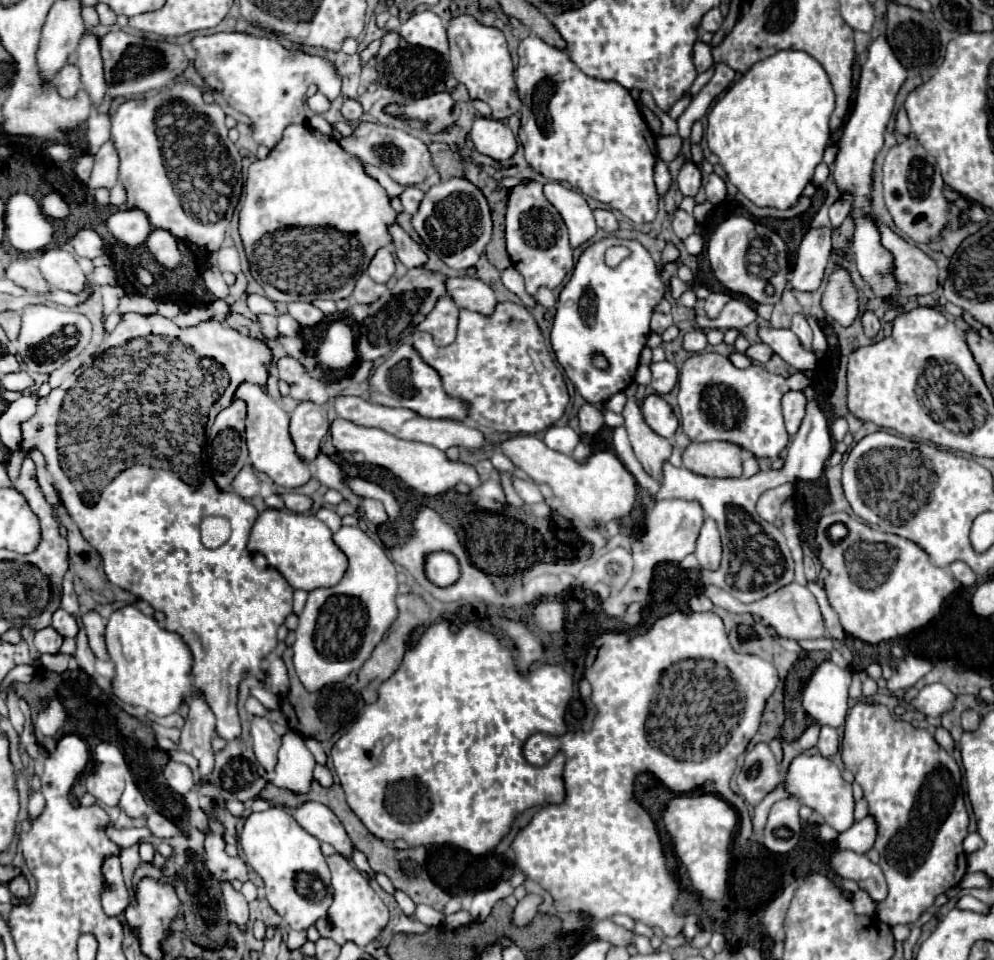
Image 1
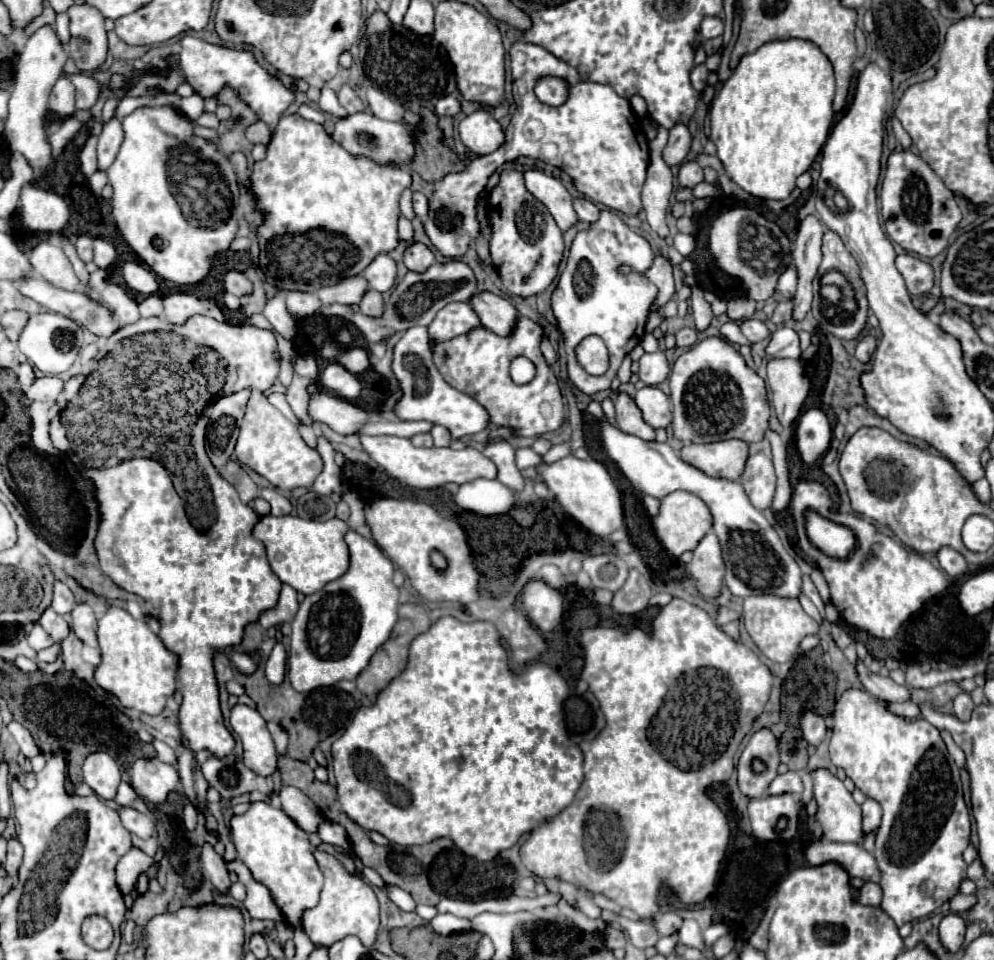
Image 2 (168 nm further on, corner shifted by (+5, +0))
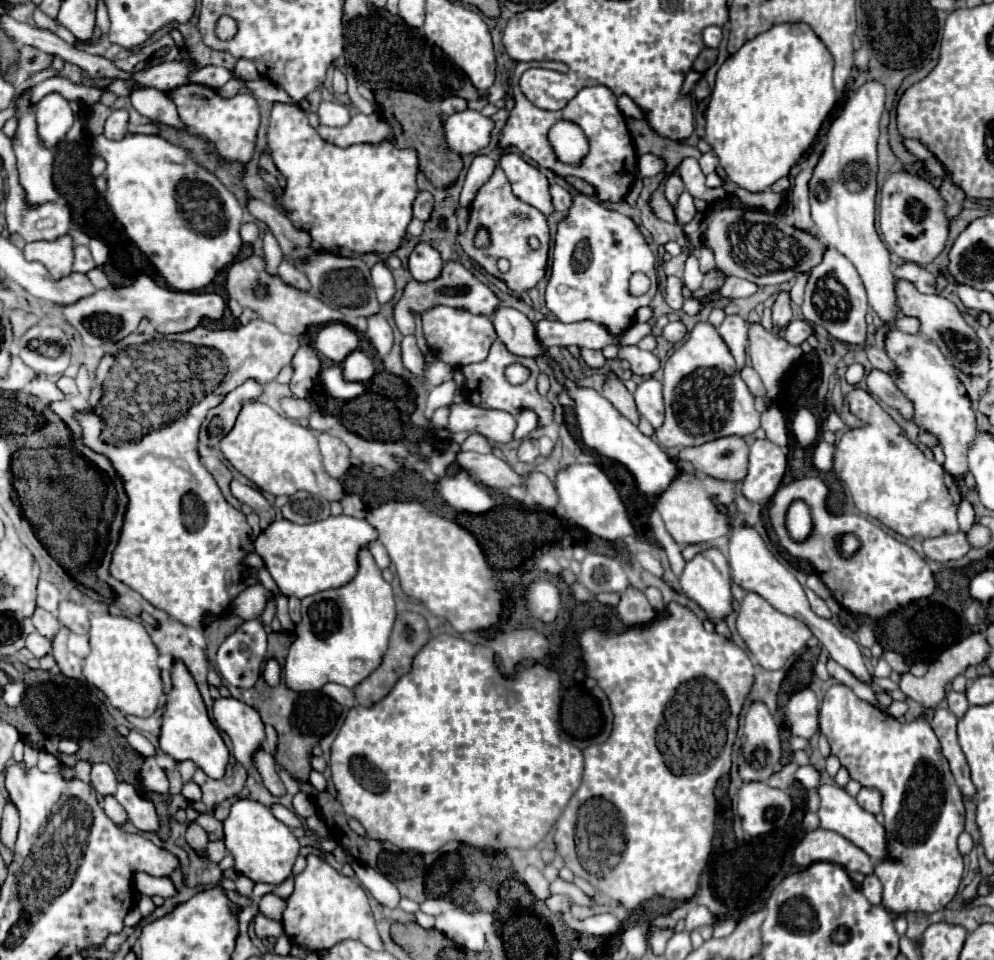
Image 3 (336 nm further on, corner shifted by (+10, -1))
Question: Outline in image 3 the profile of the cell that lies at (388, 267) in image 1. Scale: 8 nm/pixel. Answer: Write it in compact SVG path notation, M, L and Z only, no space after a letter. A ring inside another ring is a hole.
M377 262L377 264L371 268L371 278L373 278L375 292L377 292L377 300L379 300L381 304L391 302L393 296L395 296L395 282L393 282L393 274L391 274L391 270L387 268L387 264L385 264L385 262Z

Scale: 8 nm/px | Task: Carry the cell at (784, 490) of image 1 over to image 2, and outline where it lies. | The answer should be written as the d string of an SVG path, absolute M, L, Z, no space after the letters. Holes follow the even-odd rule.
M756 453L748 457L744 475L740 477L740 485L744 487L750 503L756 509L768 509L772 507L772 497L776 489L776 475L772 459L764 453Z

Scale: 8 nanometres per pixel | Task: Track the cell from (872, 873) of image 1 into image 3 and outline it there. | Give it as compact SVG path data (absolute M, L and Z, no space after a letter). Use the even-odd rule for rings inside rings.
M817 828L805 834L801 844L795 848L795 864L805 868L821 860L841 864L847 872L861 872L861 874L873 874L875 866L861 848L851 844L841 834Z

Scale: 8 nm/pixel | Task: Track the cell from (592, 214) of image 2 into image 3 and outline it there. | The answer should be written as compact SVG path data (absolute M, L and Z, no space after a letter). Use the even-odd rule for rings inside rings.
M551 184L551 196L553 196L553 206L557 212L567 214L571 204L573 204L573 194L565 188L561 188L559 184Z

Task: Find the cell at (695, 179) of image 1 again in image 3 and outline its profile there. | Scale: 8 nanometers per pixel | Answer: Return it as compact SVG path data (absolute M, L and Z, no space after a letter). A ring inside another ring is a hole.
M685 158L679 168L677 168L677 174L681 176L687 192L695 198L701 198L705 202L715 202L715 200L721 200L725 198L725 192L723 188L707 188L705 186L705 174L701 172L699 168L699 162L695 158Z

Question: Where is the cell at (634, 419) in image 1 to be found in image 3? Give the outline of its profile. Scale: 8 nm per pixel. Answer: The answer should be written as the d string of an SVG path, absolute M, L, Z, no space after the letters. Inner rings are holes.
M609 376L605 386L603 386L603 392L601 392L625 418L629 418L633 424L639 424L639 412L637 412L637 406L635 406L635 400L631 396L631 392L627 392L627 388L623 386L623 382L617 378L617 376Z

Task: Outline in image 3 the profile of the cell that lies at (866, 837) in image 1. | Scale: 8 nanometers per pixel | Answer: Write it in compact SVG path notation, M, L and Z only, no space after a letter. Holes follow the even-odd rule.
M861 788L861 792L857 794L857 804L871 814L879 814L881 812L881 794L871 788Z

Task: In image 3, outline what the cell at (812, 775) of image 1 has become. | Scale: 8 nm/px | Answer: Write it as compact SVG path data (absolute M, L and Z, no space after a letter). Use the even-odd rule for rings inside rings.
M821 784L817 788L817 794L821 798L821 806L819 806L819 820L821 820L821 828L823 830L833 830L841 836L845 836L849 842L853 842L855 846L859 846L861 850L865 850L873 862L881 862L885 858L889 858L887 854L887 844L885 844L885 830L881 824L877 824L875 816L865 812L855 798L851 798L843 788L835 786L835 784Z

